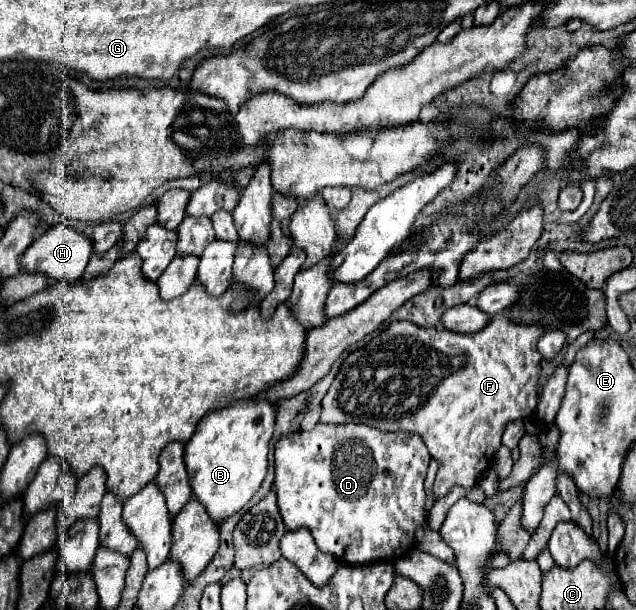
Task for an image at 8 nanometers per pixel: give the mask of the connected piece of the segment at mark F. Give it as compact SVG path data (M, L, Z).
M496 314L490 324L472 334L472 336L466 336L466 334L452 334L448 330L434 330L434 328L418 328L416 324L408 322L408 320L398 320L398 322L392 322L388 330L380 332L374 340L370 340L364 348L358 348L354 350L340 366L328 394L324 396L322 400L322 422L326 424L348 424L348 422L354 422L354 424L366 424L366 426L374 426L378 430L390 430L390 432L414 432L414 434L420 434L424 444L428 446L430 450L430 456L436 458L440 462L440 470L436 474L436 480L434 480L434 496L436 500L442 498L452 486L462 486L466 490L474 488L476 486L476 480L478 476L490 468L490 460L494 458L494 454L498 452L498 448L502 446L500 444L500 436L504 432L504 426L512 420L524 420L532 414L532 410L536 408L536 394L538 394L538 374L540 374L540 354L536 350L536 340L540 338L542 330L540 326L520 326L520 324L512 324L508 322L506 314Z

